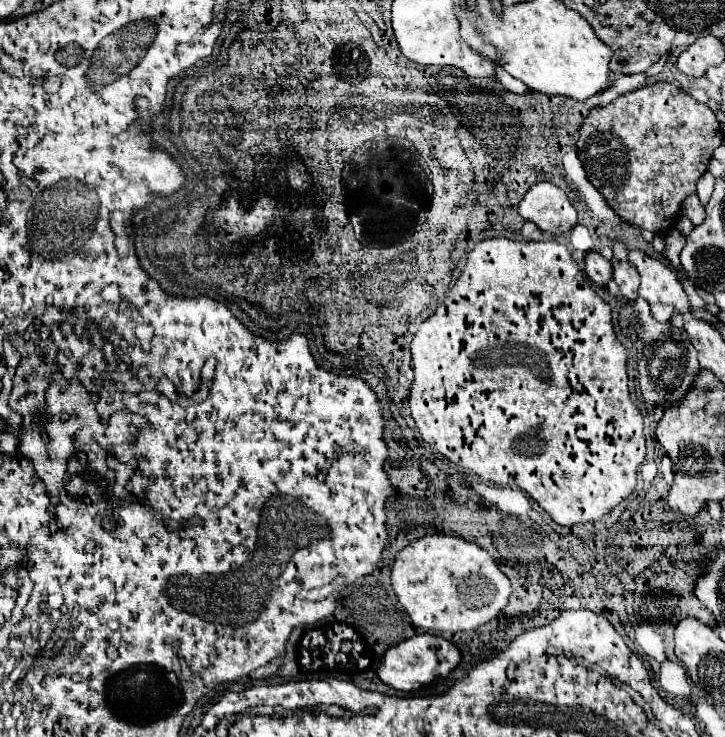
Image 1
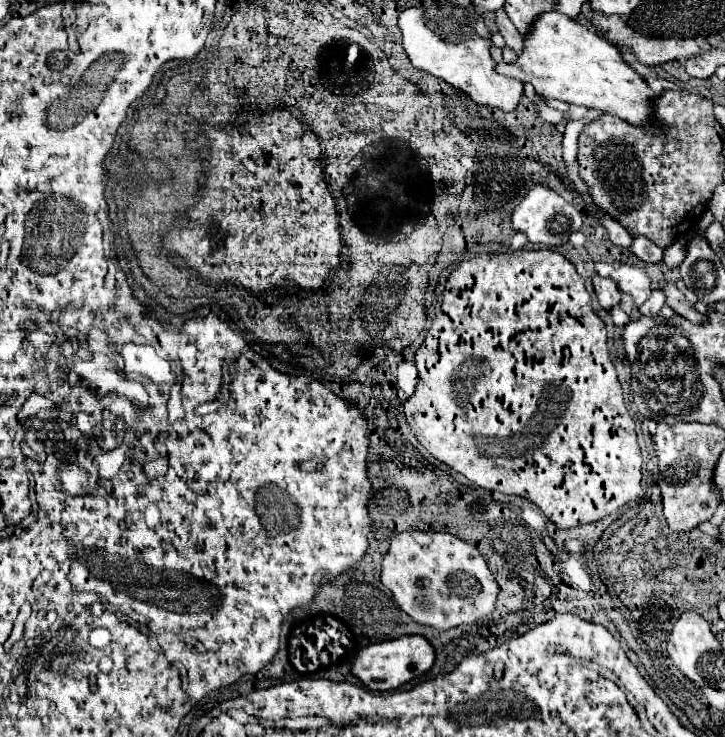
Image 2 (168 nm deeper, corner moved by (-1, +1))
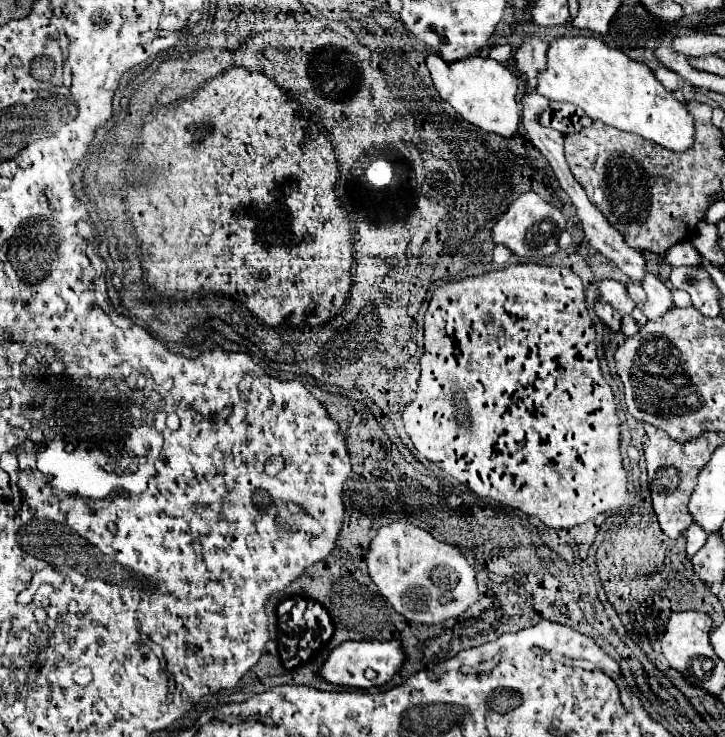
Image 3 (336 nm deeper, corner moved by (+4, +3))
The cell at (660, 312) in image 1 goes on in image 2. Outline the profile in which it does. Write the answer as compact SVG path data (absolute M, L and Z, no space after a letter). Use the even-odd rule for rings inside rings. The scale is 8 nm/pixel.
M655 289L653 293L651 293L651 297L639 307L639 311L641 311L641 315L647 315L647 317L657 317L657 313L659 313L659 309L665 305L665 295L659 291L659 289Z

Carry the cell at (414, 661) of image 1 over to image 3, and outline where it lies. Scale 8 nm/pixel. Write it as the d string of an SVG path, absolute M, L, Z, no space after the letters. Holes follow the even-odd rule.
M346 641L338 645L320 669L320 677L334 685L370 689L388 683L406 663L406 653L400 641ZM372 671L372 675L368 673Z

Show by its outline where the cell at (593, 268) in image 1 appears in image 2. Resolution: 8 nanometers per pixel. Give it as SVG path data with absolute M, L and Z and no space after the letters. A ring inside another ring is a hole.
M595 275L593 277L593 289L595 289L595 295L599 299L599 307L601 309L613 309L615 305L619 305L621 301L621 293L617 289L617 285L613 283L613 279L605 279L605 277L599 277Z

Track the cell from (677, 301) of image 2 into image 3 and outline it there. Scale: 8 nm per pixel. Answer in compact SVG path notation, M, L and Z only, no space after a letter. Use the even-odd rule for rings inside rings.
M648 267L644 269L644 277L642 277L642 287L648 295L648 303L642 307L642 313L648 317L648 319L658 319L660 315L668 313L672 307L674 307L674 301L672 301L672 295L670 291L666 289L666 285L648 271Z

